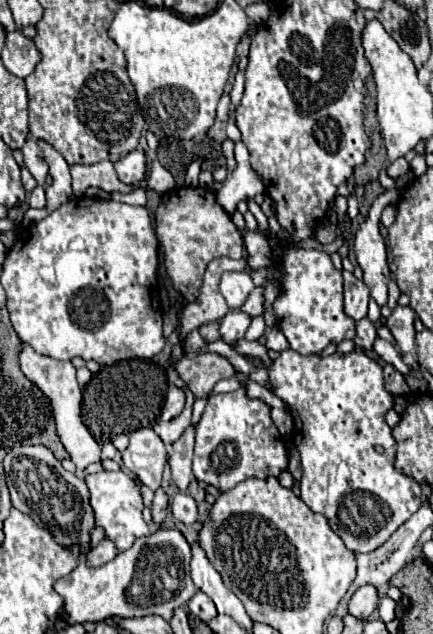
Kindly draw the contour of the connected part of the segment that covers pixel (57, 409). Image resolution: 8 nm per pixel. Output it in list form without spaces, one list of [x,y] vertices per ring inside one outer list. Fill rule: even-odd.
[[[23,345],[19,361],[21,361],[21,371],[25,373],[25,377],[29,381],[33,381],[45,393],[45,397],[49,399],[51,409],[53,409],[57,435],[59,435],[63,447],[67,449],[69,459],[75,463],[77,473],[83,473],[91,463],[101,461],[101,448],[97,445],[97,441],[93,439],[93,435],[89,433],[89,429],[85,427],[83,419],[81,419],[81,387],[77,385],[75,367],[71,365],[71,361],[61,363],[53,357],[39,355],[29,345]]]

